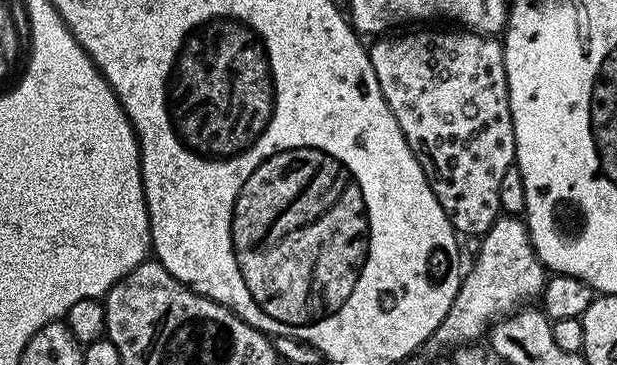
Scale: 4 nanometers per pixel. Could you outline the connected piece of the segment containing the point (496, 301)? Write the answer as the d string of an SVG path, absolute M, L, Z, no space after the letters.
M501 216L488 228L486 234L482 235L479 251L475 254L475 263L470 263L469 269L463 275L463 283L459 285L457 296L441 324L431 333L430 345L454 347L456 344L465 342L479 342L480 339L490 331L491 327L500 318L506 318L514 314L530 298L538 299L543 293L543 286L546 284L549 271L537 252L531 246L531 237L527 234L527 224L519 216Z

